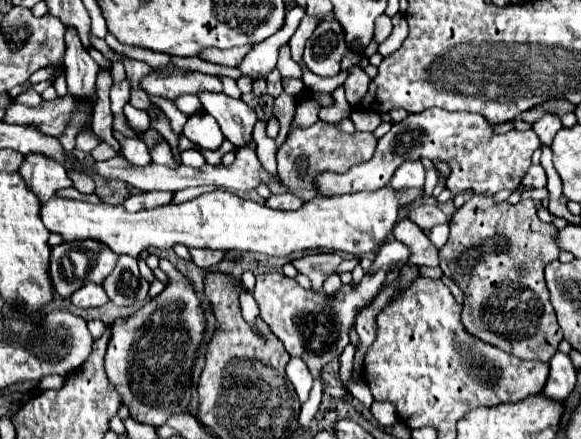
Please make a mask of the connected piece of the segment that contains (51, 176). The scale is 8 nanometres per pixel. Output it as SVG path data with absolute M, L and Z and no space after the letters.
M29 153L19 169L21 177L25 179L27 187L43 201L51 199L55 191L71 187L69 177L65 175L65 167L57 163L53 157L43 153Z

